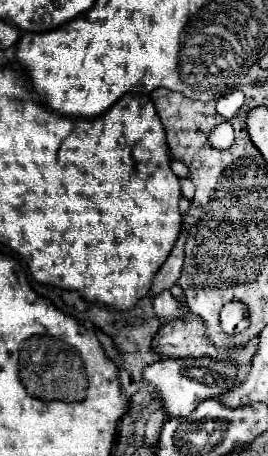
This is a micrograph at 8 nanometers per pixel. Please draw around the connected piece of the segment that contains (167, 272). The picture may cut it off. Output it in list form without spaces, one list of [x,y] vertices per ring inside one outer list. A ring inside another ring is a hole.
[[[182,233],[178,237],[176,245],[172,247],[168,259],[158,269],[158,273],[154,275],[154,281],[152,281],[152,287],[150,287],[150,295],[158,295],[164,289],[170,289],[178,281],[180,271],[182,271],[182,263],[184,263],[184,239],[186,239],[186,235]]]

